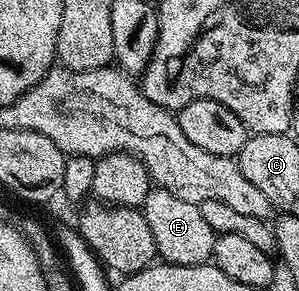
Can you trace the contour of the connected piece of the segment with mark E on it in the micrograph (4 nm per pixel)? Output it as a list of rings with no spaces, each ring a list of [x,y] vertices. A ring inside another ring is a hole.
[[[155,186],[141,206],[145,222],[149,222],[149,231],[153,233],[153,242],[158,259],[165,264],[193,266],[208,263],[213,257],[213,246],[217,233],[201,218],[201,210],[177,194],[169,194],[165,189]]]

